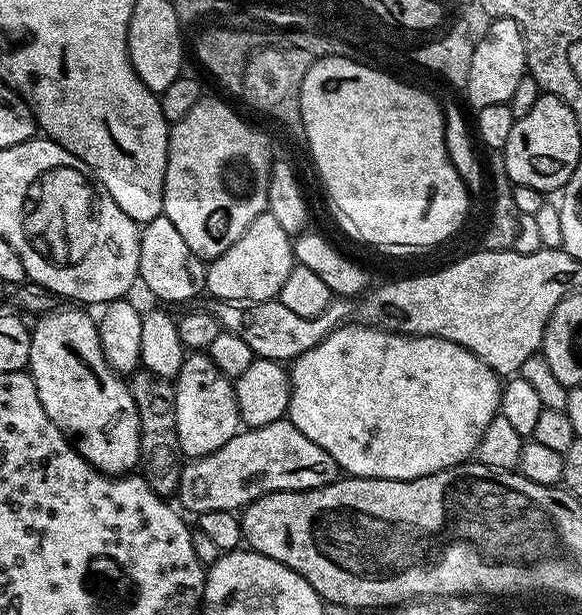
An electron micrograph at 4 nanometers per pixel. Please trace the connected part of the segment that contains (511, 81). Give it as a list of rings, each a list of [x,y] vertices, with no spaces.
[[[493,18],[489,23],[492,24],[485,29],[484,36],[475,40],[470,57],[466,94],[476,109],[511,101],[514,89],[518,89],[518,81],[522,81],[528,65],[524,52],[523,29],[512,19]]]

